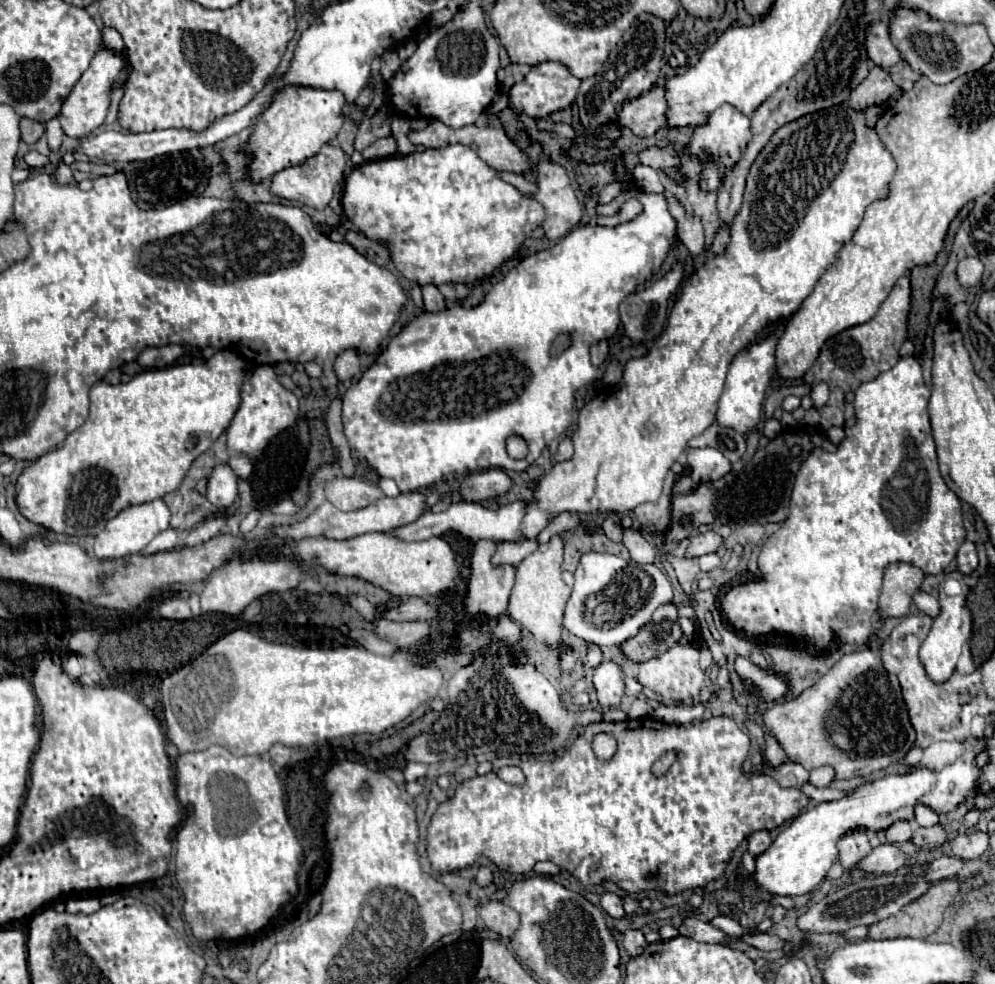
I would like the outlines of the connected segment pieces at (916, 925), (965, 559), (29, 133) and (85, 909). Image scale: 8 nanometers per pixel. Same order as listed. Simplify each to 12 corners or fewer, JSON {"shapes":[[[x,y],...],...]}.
{"shapes":[[[934,882],[926,894],[868,930],[868,938],[926,938],[960,888]],[[968,540],[960,546],[958,570],[966,576],[978,568],[978,552]],[[30,118],[20,120],[20,136],[26,144],[38,142],[46,128]],[[72,898],[66,912],[92,914],[100,908],[98,898]]]}

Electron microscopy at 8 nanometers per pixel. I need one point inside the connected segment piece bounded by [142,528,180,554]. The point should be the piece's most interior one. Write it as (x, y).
(168, 540)

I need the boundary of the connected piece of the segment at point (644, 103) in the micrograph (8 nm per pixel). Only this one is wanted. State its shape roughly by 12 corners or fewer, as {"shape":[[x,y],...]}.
{"shape":[[664,88],[624,102],[616,122],[636,136],[664,128]]}

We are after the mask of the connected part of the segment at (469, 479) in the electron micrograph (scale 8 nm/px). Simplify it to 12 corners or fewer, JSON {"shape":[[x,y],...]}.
{"shape":[[490,468],[466,476],[460,494],[484,502],[508,492],[512,480]]}

